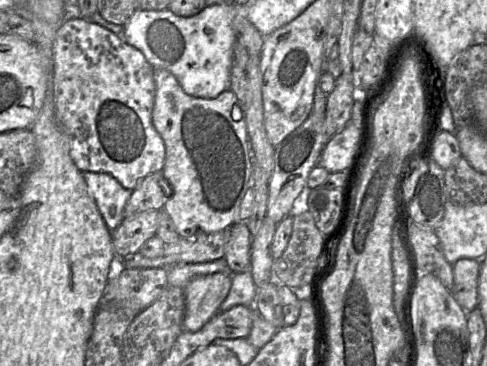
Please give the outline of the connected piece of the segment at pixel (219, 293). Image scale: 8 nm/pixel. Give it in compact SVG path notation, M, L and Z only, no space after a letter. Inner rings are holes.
M214 273L193 278L185 287L183 329L198 332L217 312L231 288L232 275Z

